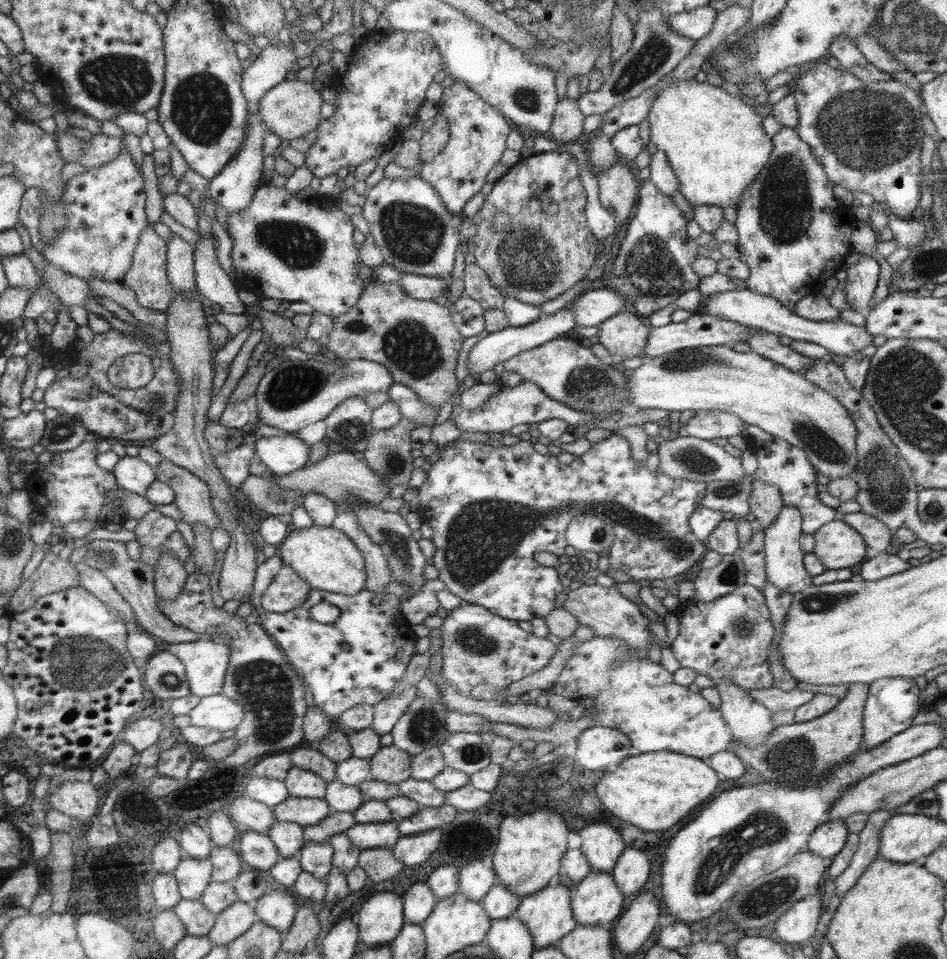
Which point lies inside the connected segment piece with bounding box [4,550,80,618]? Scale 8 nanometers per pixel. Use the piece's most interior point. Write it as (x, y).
(52, 573)

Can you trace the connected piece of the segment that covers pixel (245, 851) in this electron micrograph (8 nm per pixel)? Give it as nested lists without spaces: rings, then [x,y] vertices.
[[[243,831],[239,838],[239,854],[241,860],[262,874],[267,871],[281,858],[272,840],[267,836],[255,831]]]

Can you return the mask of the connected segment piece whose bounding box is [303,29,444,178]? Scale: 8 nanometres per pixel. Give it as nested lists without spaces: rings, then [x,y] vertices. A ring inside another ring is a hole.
[[[376,29],[368,31],[364,39],[355,43],[355,48],[348,54],[346,65],[345,72],[332,73],[327,79],[329,86],[337,91],[337,100],[333,102],[334,111],[328,118],[320,120],[315,129],[317,140],[304,153],[303,165],[319,178],[335,175],[343,166],[357,166],[364,160],[376,160],[381,156],[391,138],[411,121],[417,120],[417,107],[425,100],[425,91],[433,82],[433,76],[444,66],[431,35],[421,31],[400,30],[385,34]]]

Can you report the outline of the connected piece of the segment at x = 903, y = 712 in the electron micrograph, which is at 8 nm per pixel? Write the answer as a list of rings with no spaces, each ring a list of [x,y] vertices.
[[[907,677],[878,678],[868,684],[865,706],[862,710],[862,742],[860,749],[875,749],[899,732],[911,726],[913,717],[920,709],[920,691],[915,681]]]

